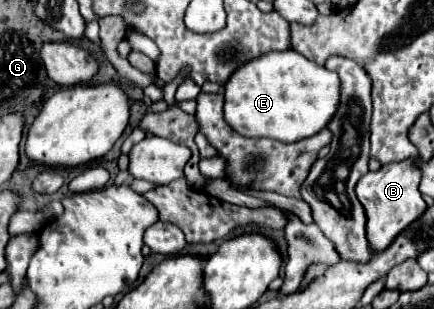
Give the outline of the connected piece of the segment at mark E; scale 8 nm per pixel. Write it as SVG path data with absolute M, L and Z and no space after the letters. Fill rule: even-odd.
M287 49L285 53L265 53L265 57L255 57L249 65L241 65L233 77L225 83L225 105L223 115L231 129L245 137L271 137L283 143L295 143L305 137L311 137L325 129L339 105L339 77L337 73L321 67L301 53Z

